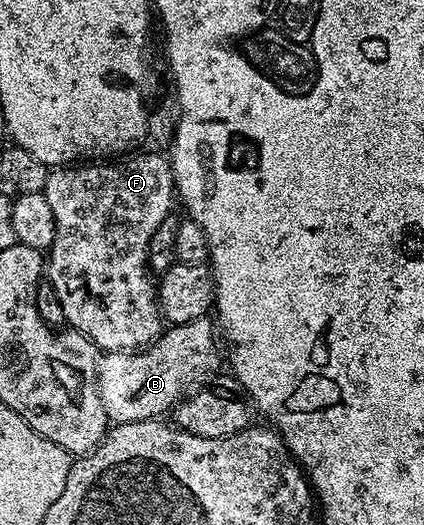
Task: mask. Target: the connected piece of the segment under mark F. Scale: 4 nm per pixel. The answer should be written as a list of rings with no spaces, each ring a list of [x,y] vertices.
[[[131,153],[126,157],[116,158],[114,161],[91,161],[86,165],[64,165],[48,170],[47,180],[42,193],[45,201],[49,201],[49,207],[53,209],[53,215],[57,220],[57,242],[49,252],[49,262],[45,267],[46,278],[53,285],[57,297],[61,301],[61,309],[65,309],[67,318],[66,326],[72,331],[79,331],[100,352],[108,351],[137,351],[154,343],[165,330],[165,320],[161,310],[161,304],[157,298],[157,283],[152,272],[148,268],[148,251],[150,238],[158,231],[161,221],[172,214],[171,199],[176,198],[175,175],[171,171],[168,156],[163,153]]]

